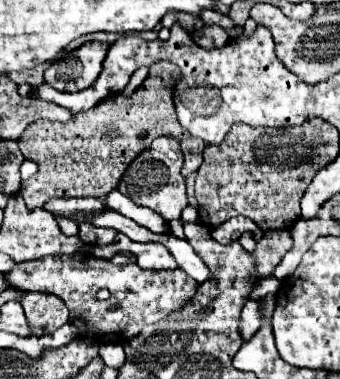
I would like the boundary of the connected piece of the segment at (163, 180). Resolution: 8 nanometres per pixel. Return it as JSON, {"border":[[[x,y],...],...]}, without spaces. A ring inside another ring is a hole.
{"border":[[[160,136],[156,138],[148,150],[140,152],[136,156],[136,160],[128,166],[128,170],[124,172],[124,176],[120,178],[118,190],[130,198],[134,204],[138,206],[146,206],[152,208],[154,212],[158,212],[166,222],[170,220],[178,220],[180,212],[184,210],[184,206],[188,204],[186,200],[186,186],[184,186],[184,176],[180,174],[182,168],[182,152],[180,152],[180,142],[176,138],[166,138]]]}

